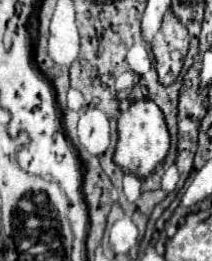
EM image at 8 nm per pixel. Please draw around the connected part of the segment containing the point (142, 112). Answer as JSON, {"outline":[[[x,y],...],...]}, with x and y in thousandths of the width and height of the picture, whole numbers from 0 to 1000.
{"outline":[[[712,379],[627,387],[618,410],[561,441],[552,494],[561,494],[561,548],[552,548],[552,579],[542,579],[533,617],[580,655],[608,655],[608,663],[656,670],[656,678],[693,678],[788,602],[807,533],[797,533],[778,441],[731,402],[731,387],[712,387]]]}

